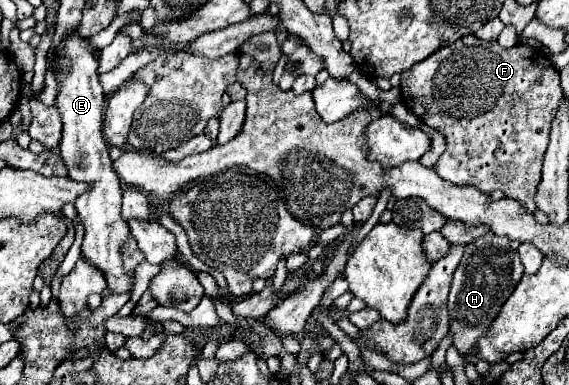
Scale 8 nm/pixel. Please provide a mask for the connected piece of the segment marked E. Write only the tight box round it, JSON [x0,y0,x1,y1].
[52,30,134,294]

